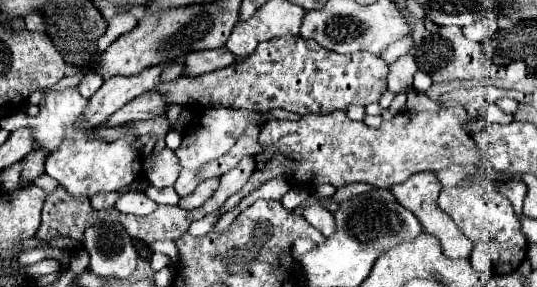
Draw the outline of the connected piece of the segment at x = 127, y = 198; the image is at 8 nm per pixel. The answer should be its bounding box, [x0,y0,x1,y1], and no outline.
[115,191,157,215]

